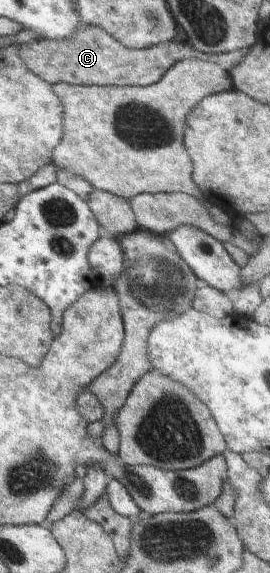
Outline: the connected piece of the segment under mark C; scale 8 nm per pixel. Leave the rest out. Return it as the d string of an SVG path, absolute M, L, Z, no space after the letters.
M87 25L82 29L78 29L68 39L62 41L41 41L31 40L29 43L20 46L18 54L23 59L25 66L34 72L39 78L42 78L50 85L57 83L65 83L68 85L105 85L113 87L146 87L155 84L164 74L167 69L177 61L185 59L199 59L218 64L227 72L234 69L238 64L241 64L243 57L247 54L248 48L242 48L235 52L217 53L210 55L202 53L196 48L193 48L189 42L177 44L175 41L166 42L160 45L150 46L144 49L128 49L118 40L115 40L108 32L102 28Z

